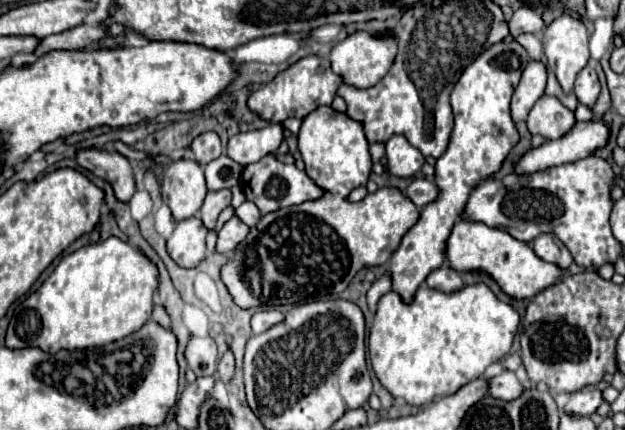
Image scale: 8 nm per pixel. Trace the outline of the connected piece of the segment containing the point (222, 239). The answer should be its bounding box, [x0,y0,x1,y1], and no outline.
[216,216,248,254]

